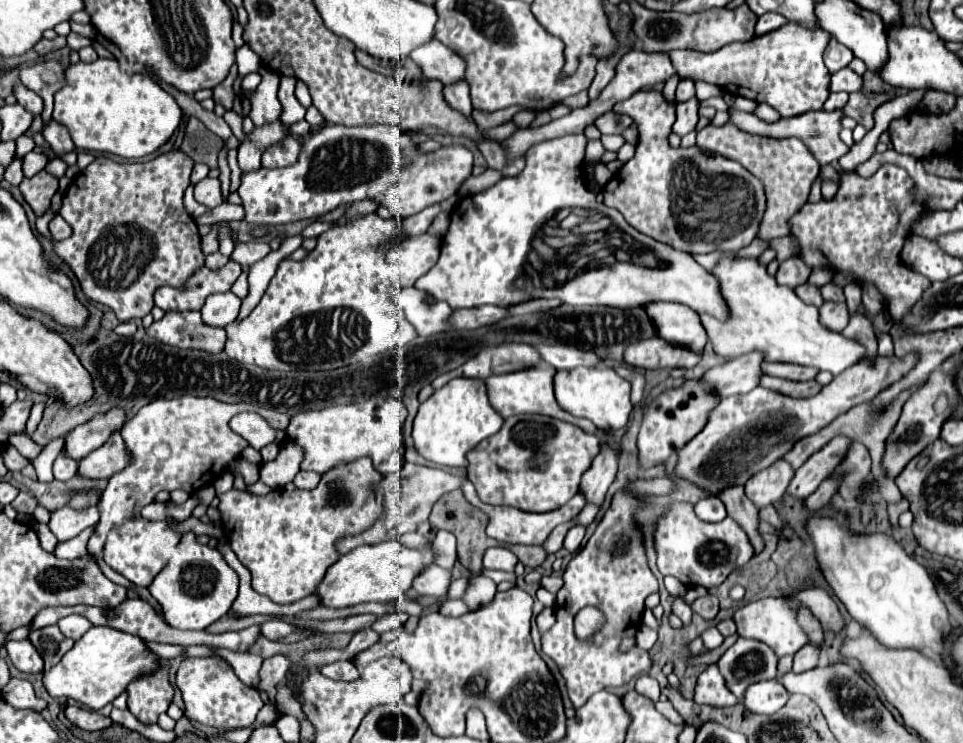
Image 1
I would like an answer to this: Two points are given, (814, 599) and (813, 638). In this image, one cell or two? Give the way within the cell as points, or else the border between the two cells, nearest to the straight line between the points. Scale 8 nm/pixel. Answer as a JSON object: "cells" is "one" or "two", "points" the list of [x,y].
{"cells":"two","points":[[796,606],[807,606],[807,609],[810,609],[811,613],[814,614],[814,616],[820,621],[821,627],[824,631]]}

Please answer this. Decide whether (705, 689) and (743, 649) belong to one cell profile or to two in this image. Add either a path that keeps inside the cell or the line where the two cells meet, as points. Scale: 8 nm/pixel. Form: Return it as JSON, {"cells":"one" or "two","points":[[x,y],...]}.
{"cells":"two","points":[[716,663],[724,677],[726,686],[740,702]]}

